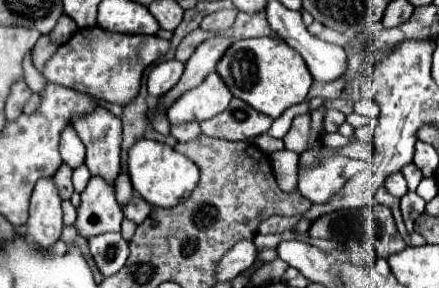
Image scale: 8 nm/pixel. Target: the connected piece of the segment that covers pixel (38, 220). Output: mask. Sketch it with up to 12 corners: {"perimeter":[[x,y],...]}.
{"perimeter":[[41,178],[31,194],[27,232],[41,246],[63,228],[59,190]]}

